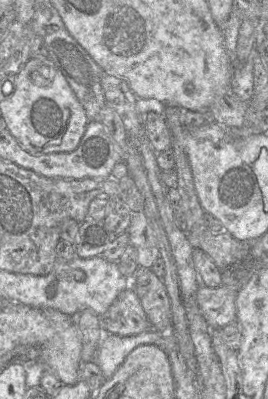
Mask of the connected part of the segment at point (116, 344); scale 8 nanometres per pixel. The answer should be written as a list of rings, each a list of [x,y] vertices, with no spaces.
[[[149,329],[146,332],[120,336],[105,334],[94,360],[106,378],[110,378],[122,365],[128,354],[140,345],[156,344],[164,346],[168,341],[175,341],[170,332]]]

